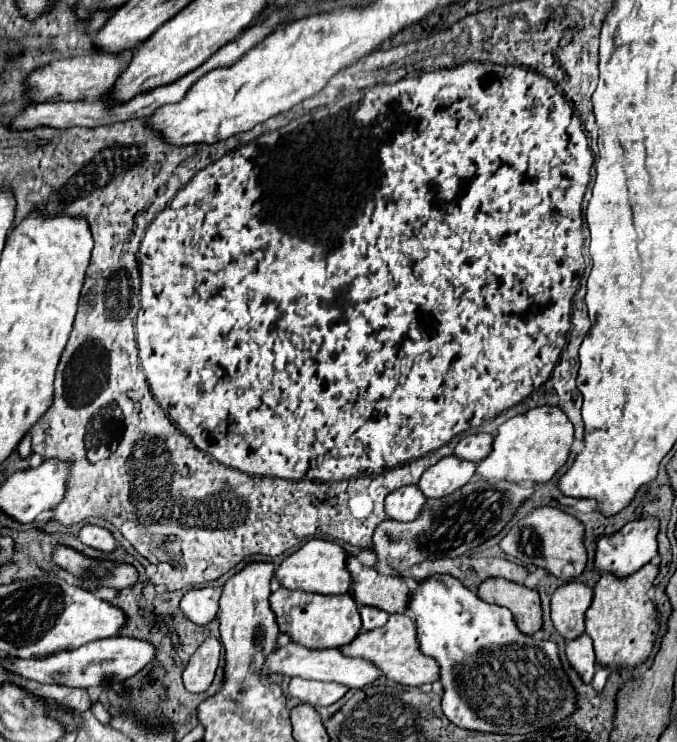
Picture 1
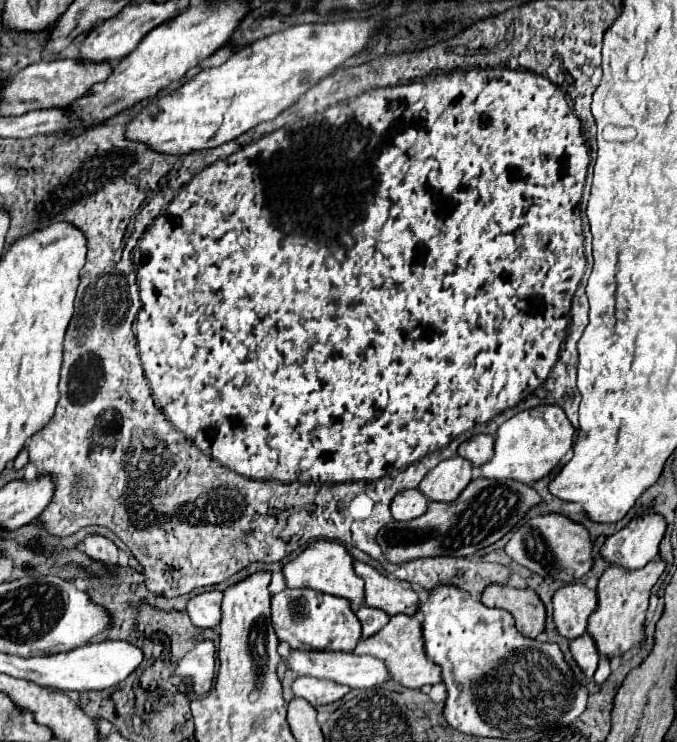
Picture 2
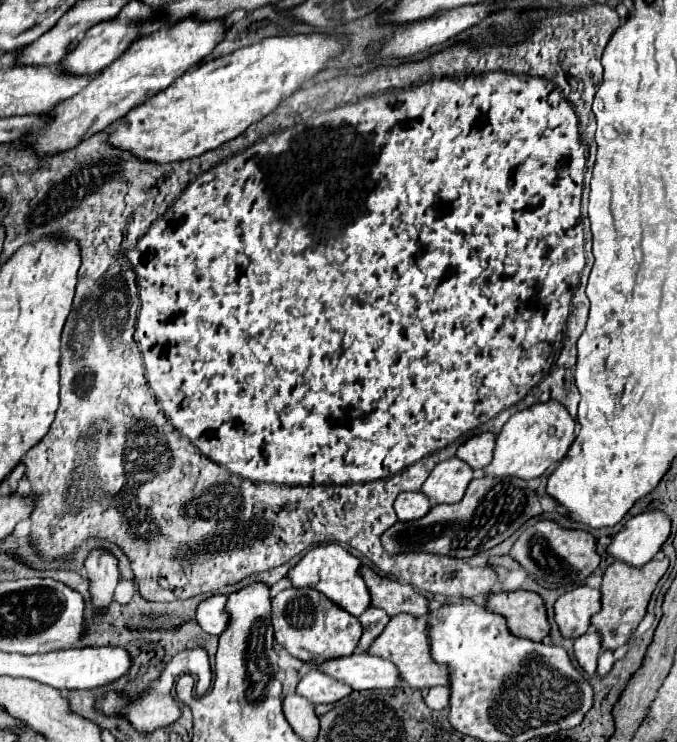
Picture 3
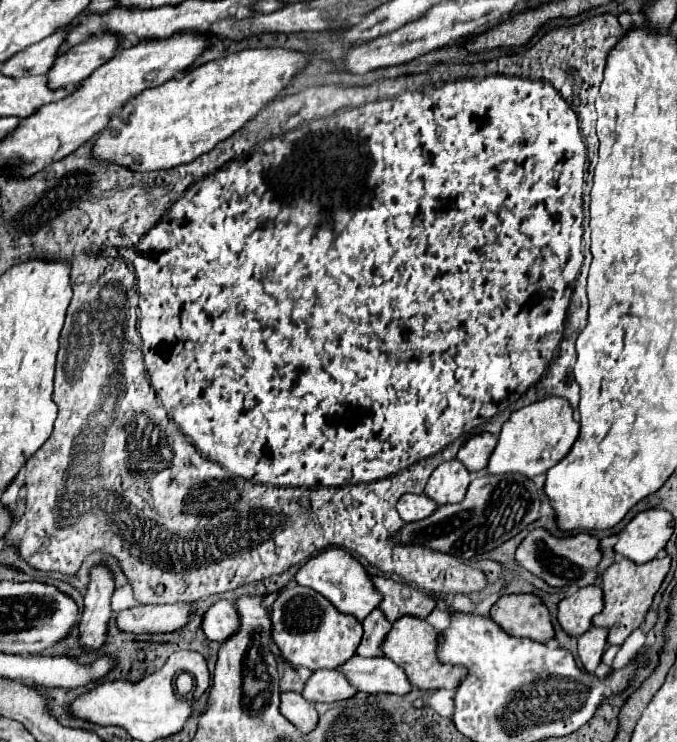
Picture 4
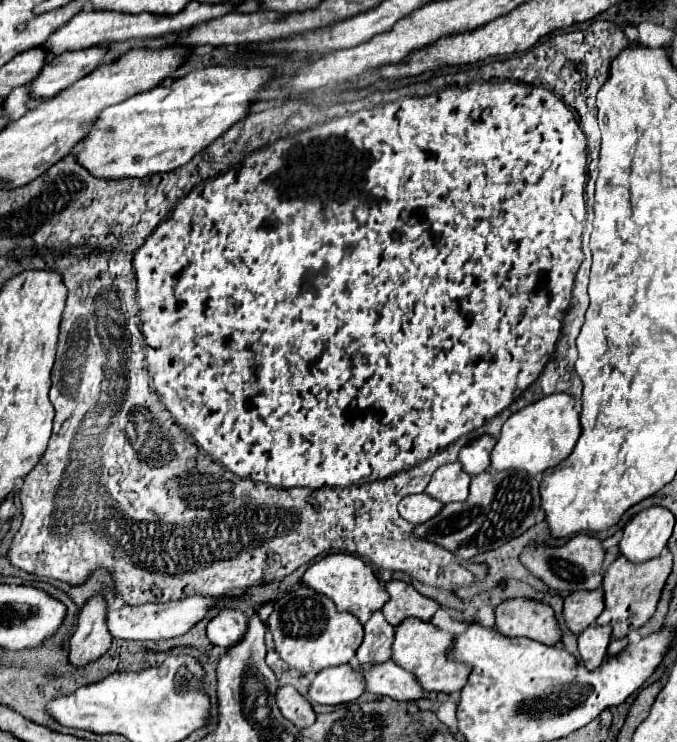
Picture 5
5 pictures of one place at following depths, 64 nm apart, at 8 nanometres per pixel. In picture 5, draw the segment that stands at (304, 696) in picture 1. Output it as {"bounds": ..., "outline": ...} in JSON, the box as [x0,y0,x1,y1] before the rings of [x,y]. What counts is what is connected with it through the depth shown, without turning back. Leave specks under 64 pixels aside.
{"bounds":[308,664,364,704],"outline":[[[342,664],[336,668],[326,668],[316,674],[308,688],[308,700],[318,704],[344,704],[356,700],[364,692],[362,676],[350,666]]]}

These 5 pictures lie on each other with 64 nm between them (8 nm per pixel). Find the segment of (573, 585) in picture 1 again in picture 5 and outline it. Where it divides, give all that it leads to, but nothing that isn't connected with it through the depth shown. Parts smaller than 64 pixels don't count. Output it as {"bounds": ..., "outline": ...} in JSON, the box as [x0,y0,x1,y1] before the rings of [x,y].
{"bounds":[562,588,604,634],"outline":[[[602,588],[596,590],[578,590],[564,598],[564,610],[562,616],[566,620],[566,626],[572,634],[584,632],[594,620],[600,616],[604,608],[604,594]]]}

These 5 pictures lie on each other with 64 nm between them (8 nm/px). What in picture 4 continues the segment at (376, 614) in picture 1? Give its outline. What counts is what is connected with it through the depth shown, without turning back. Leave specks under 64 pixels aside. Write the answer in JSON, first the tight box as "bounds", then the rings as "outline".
{"bounds":[358,608,390,656],"outline":[[[374,608],[364,620],[362,620],[362,626],[364,626],[364,636],[362,636],[362,642],[358,646],[358,654],[360,656],[380,656],[380,644],[384,640],[384,636],[388,634],[390,630],[390,622],[388,618],[384,616],[384,612],[380,612],[378,608]]]}

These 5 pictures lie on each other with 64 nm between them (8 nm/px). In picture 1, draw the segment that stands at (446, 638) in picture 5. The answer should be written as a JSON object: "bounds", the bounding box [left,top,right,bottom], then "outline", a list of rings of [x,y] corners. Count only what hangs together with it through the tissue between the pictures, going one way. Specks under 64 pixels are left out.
{"bounds":[338,614,438,686],"outline":[[[392,614],[384,628],[374,628],[372,632],[360,630],[360,636],[352,640],[352,644],[346,644],[344,648],[338,648],[344,656],[354,656],[354,658],[364,658],[376,668],[380,668],[382,676],[388,680],[394,680],[398,684],[406,686],[420,686],[426,682],[434,682],[438,678],[438,664],[430,656],[422,654],[416,642],[416,626],[414,620],[408,614]]]}

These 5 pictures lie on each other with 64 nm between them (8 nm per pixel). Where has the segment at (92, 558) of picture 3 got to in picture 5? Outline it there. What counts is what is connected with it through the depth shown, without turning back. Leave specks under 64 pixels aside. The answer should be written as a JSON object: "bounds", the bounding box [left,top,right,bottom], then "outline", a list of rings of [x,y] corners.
{"bounds":[70,594,112,666],"outline":[[[94,594],[86,600],[74,636],[70,638],[70,662],[74,666],[86,666],[102,656],[112,642],[112,634],[106,626],[108,604],[104,594]]]}

